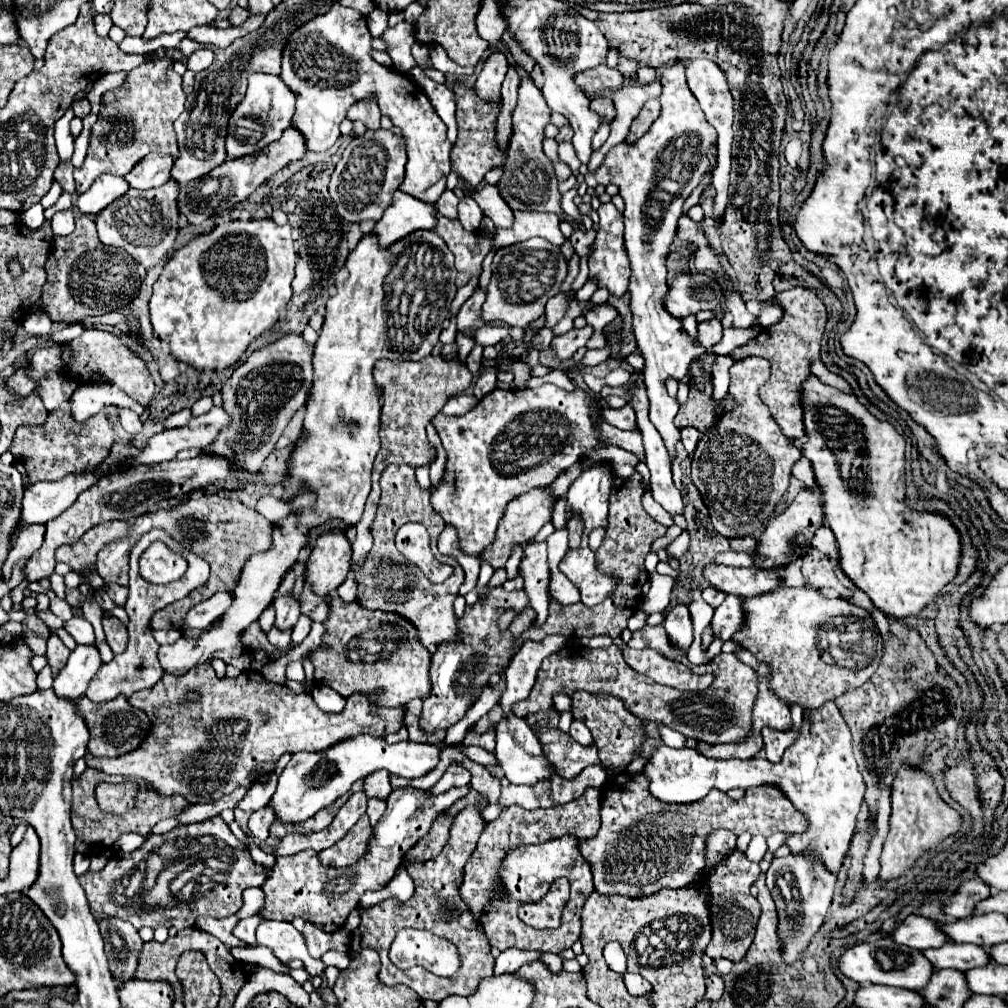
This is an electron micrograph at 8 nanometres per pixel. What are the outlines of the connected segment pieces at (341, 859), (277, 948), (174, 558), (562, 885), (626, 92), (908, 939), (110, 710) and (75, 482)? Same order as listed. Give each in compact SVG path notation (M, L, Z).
M363 815L341 841L329 849L319 851L319 861L325 867L351 867L369 851L371 837L373 827L369 823L369 817Z
M263 921L257 927L257 943L269 947L281 963L301 959L307 955L305 935L299 933L289 921Z
M163 543L151 545L141 555L139 565L141 565L141 575L151 583L169 583L173 579L179 579L187 569L185 557L173 553Z
M557 879L553 891L549 891L541 901L537 903L525 903L519 905L518 916L527 925L536 929L555 929L561 922L561 911L569 899L569 881Z
M653 81L651 85L641 85L641 83L627 83L625 87L621 87L621 91L613 93L613 103L617 109L617 117L611 125L611 135L609 139L603 143L603 147L599 147L591 161L589 161L589 171L597 171L597 167L601 165L601 161L605 159L605 155L609 153L611 147L615 147L617 143L621 143L625 139L625 135L629 133L629 125L631 121L639 115L641 107L649 101L649 99L657 99L661 95L661 81Z
M909 915L903 923L897 925L893 931L893 939L901 945L907 945L911 949L931 949L941 947L949 943L949 935L937 925L937 921L923 917L923 915Z
M81 697L77 701L77 711L85 717L87 725L89 725L89 753L95 757L121 757L127 755L131 751L135 751L143 741L147 731L151 729L151 721L149 717L141 711L129 705L129 701L125 697L115 697L111 701L105 703L93 703L87 697Z
M85 473L81 477L65 477L61 481L39 481L33 483L25 489L23 495L23 507L21 507L21 517L19 523L11 535L11 547L17 541L17 535L35 523L47 523L53 517L61 515L69 505L73 505L73 501L77 499L77 495L85 489L89 489L95 483L95 475L93 473Z

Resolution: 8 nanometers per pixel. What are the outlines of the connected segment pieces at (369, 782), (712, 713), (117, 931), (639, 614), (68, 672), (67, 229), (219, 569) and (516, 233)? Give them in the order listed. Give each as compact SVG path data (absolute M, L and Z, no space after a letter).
M377 771L373 775L369 775L365 779L365 787L363 791L369 797L379 797L379 799L387 799L387 795L391 793L391 783L389 783L389 773L385 771Z
M609 645L605 649L561 649L543 659L543 665L537 673L537 683L531 695L525 701L513 705L513 713L517 717L527 717L539 711L555 709L553 697L567 695L571 697L575 691L589 691L589 693L605 693L613 695L623 701L625 709L641 719L649 719L653 723L663 723L685 737L705 741L709 745L721 745L731 741L741 741L751 737L751 715L753 703L757 699L757 673L741 663L733 653L719 653L713 659L715 665L707 663L703 667L693 667L695 673L715 673L717 679L711 687L699 693L679 691L675 687L659 685L645 675L633 671L623 655L621 649Z
M111 917L109 921L99 921L99 929L105 939L105 953L109 957L113 979L117 983L133 981L143 949L143 939L139 931L129 921L117 917Z
M639 609L639 611L635 611L631 617L629 617L629 631L633 633L633 631L639 631L641 627L645 627L647 625L647 617L649 617L649 613L645 613L643 609Z
M77 645L67 665L53 681L55 693L65 699L79 699L81 695L85 695L89 681L95 677L101 665L103 661L95 645Z
M67 209L67 211L55 213L53 219L51 219L51 225L53 225L53 233L55 235L69 235L69 233L73 233L73 229L75 229L73 211Z
M199 495L189 497L179 507L169 509L157 509L155 513L145 513L137 517L131 525L129 537L125 541L113 541L113 545L107 545L97 553L97 573L105 583L117 583L127 587L127 571L129 571L129 553L133 545L141 539L141 535L149 533L149 529L163 529L171 539L185 545L189 551L205 559L211 567L209 581L201 587L189 593L189 597L175 601L173 605L167 605L153 617L153 629L181 629L187 613L201 601L207 601L219 591L233 591L237 587L243 565L249 561L255 553L265 553L269 547L273 547L273 523L267 521L263 515L259 515L255 509L247 507L239 499L231 497L219 497L219 495Z
M515 211L515 223L509 229L497 229L495 245L507 247L531 237L543 237L555 245L561 245L565 237L559 231L559 217L555 213L537 211Z

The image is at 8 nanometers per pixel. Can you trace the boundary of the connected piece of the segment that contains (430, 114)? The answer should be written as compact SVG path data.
M333 3L329 13L293 31L289 45L285 45L281 65L283 81L297 93L293 125L305 133L309 151L325 151L339 139L339 123L345 119L349 107L359 99L375 95L381 113L389 115L393 125L401 127L407 139L409 161L401 191L421 201L437 201L445 191L451 171L447 127L435 113L427 95L415 87L407 75L391 71L371 59L371 39L365 15L351 7L341 7L339 3Z

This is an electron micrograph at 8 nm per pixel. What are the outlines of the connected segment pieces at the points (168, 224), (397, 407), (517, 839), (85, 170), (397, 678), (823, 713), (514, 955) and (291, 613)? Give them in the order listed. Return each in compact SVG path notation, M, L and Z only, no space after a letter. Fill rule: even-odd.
M171 179L163 187L149 191L129 189L123 197L113 201L107 209L103 209L97 215L95 223L97 223L99 239L107 245L125 249L145 269L151 269L173 251L173 243L177 239L179 219L181 219L177 197L179 197L179 185L175 179Z
M429 355L425 359L421 359L419 363L413 361L389 361L389 359L379 359L375 363L373 369L373 377L377 381L379 387L383 387L385 397L383 397L383 405L381 405L381 449L377 453L375 465L373 465L373 473L371 473L371 481L373 481L373 489L369 493L369 499L365 503L365 511L361 521L357 523L357 539L353 543L353 559L351 559L351 569L361 569L367 561L367 553L371 549L371 533L369 527L373 523L377 510L377 501L379 501L379 477L383 473L383 469L389 463L407 463L411 467L419 467L423 463L429 463L429 457L433 456L433 448L429 445L427 439L427 423L441 411L441 407L447 403L449 397L465 391L471 383L471 371L467 367L467 363L463 363L459 359L459 355L455 355L453 359L445 359L445 357L435 357Z
M589 787L589 789L585 789L585 793L579 799L551 807L551 809L527 811L519 805L511 805L511 807L505 807L501 811L501 815L483 829L483 833L477 841L477 849L473 851L469 863L465 865L465 879L459 889L461 899L469 907L471 915L479 927L481 927L481 917L485 915L485 907L491 905L493 899L497 899L497 885L501 885L499 869L501 869L501 863L507 857L507 853L517 849L521 843L545 843L545 841L561 837L565 833L575 835L579 839L595 837L595 833L599 831L599 825L601 825L599 797L601 797L599 789Z
M163 57L151 63L139 65L137 69L129 71L125 87L129 87L129 95L125 99L119 99L109 105L101 105L99 121L91 129L87 157L83 165L73 171L77 193L85 193L101 173L111 173L111 175L129 173L133 165L151 151L169 153L173 157L179 157L173 123L185 109L185 93L181 89L181 75L173 71L173 61ZM115 119L121 119L119 131L121 129L131 131L129 139L121 139L113 135Z
M335 591L329 595L329 605L333 605L333 613L325 621L327 633L323 635L323 647L329 645L331 649L319 649L317 657L313 657L315 681L319 685L327 685L343 697L349 697L351 693L373 693L377 689L383 689L385 693L373 695L373 701L377 701L379 705L385 705L385 707L399 707L417 697L425 699L431 693L431 679L429 679L431 653L419 641L419 631L409 619L405 619L399 613L365 609L357 601L345 603L345 601L341 601L341 597Z
M833 701L821 709L807 709L799 739L785 749L779 763L761 757L753 759L709 759L695 749L671 749L661 745L641 771L649 779L649 793L665 803L693 803L703 799L713 787L729 791L733 787L755 787L761 783L779 785L789 801L809 817L809 829L801 835L787 835L785 845L793 853L807 853L821 859L829 873L837 875L849 849L857 813L865 795L865 781L853 755L853 737Z
M505 949L499 953L499 957L495 959L495 975L501 973L513 973L517 971L521 965L535 961L537 957L541 957L541 951L521 951L521 949Z
M299 561L297 563L301 567L301 575L297 577L295 581L295 587L293 587L293 593L291 595L285 595L285 597L277 597L275 599L275 611L277 611L277 619L275 619L275 625L279 629L289 629L297 623L299 615L301 615L301 603L299 603L299 595L305 587L305 563Z

